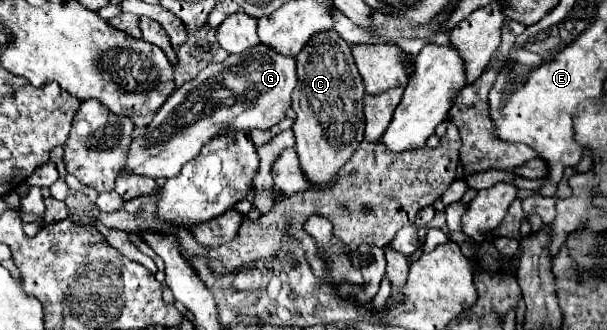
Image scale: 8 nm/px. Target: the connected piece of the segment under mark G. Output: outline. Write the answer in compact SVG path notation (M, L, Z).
M257 44L245 54L229 56L225 68L235 72L239 90L219 90L219 64L209 64L193 80L177 88L159 108L143 136L131 142L125 164L127 172L151 178L173 178L181 172L183 164L199 154L207 140L223 132L267 130L285 118L285 112L291 108L291 94L297 86L293 56L283 56L267 44Z

